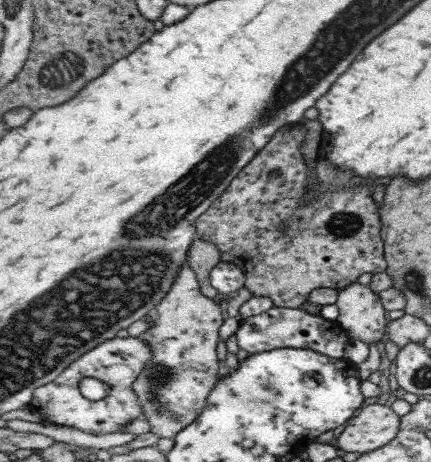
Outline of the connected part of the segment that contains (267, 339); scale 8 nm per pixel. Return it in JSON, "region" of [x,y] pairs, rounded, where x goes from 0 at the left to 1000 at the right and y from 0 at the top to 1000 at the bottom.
{"region":[[[629,665],[596,684],[561,690],[541,727],[555,753],[568,758],[575,768],[608,766],[615,758],[684,753],[719,755],[756,775],[775,777],[796,771],[798,749],[814,736],[780,695],[752,693],[742,682],[724,684],[696,667],[643,665]]]}

